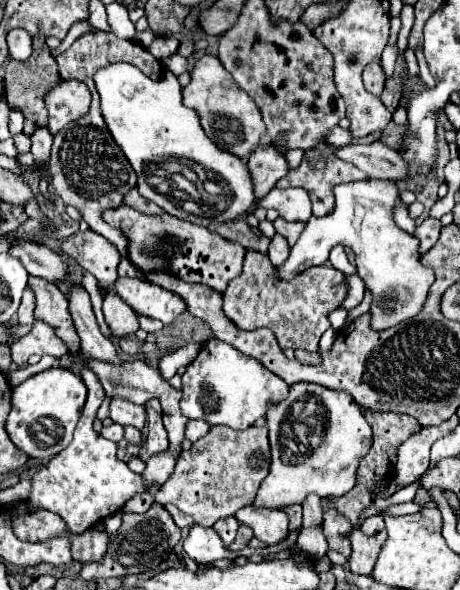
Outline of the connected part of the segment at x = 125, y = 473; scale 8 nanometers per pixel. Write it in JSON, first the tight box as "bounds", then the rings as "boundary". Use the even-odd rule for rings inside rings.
{"bounds":[21,367,161,533],"boundary":[[[81,367],[81,377],[89,393],[79,425],[75,429],[75,437],[65,451],[55,455],[49,465],[33,475],[33,491],[27,503],[21,507],[21,511],[49,509],[61,515],[67,521],[71,533],[83,533],[87,527],[97,525],[107,515],[121,511],[123,505],[139,493],[149,493],[155,497],[161,487],[159,483],[151,483],[151,487],[147,487],[147,483],[143,483],[143,475],[133,473],[125,461],[117,459],[117,443],[107,441],[95,433],[93,421],[97,419],[97,409],[105,399],[105,391],[99,383],[99,377],[89,367]]]}

